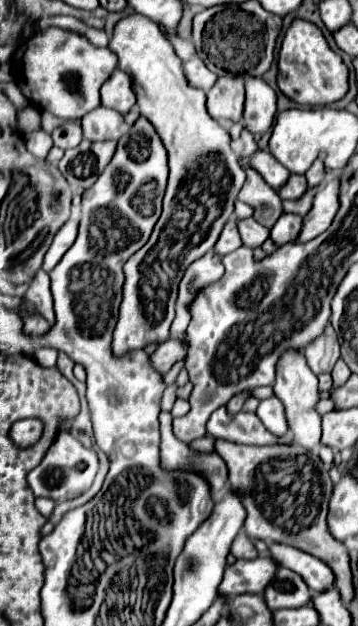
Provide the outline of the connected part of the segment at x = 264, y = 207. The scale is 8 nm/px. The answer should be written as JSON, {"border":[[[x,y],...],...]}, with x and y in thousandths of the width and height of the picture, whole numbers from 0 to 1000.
{"border":[[[690,267],[684,276],[690,289],[668,308],[668,321],[696,324],[712,334],[707,350],[757,366],[768,353],[785,347],[785,315],[723,283],[712,270]]]}

